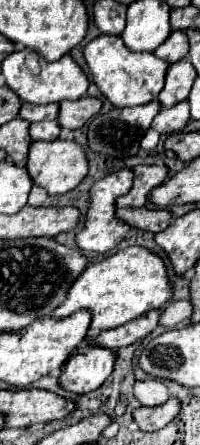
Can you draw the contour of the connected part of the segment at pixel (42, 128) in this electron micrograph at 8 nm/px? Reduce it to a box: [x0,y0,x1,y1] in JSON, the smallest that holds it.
[30,120,60,140]

